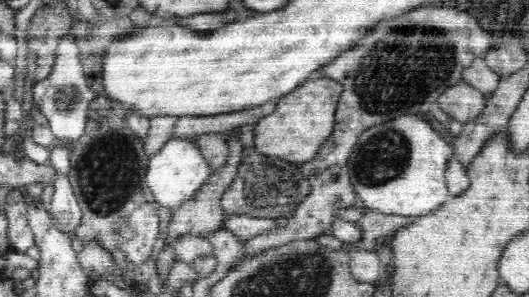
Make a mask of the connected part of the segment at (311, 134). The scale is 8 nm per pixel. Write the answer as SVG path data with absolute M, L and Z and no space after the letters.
M324 77L314 81L306 80L292 93L283 95L282 99L276 101L275 110L262 116L254 125L256 151L298 165L310 161L334 129L335 113L342 92L340 83Z

